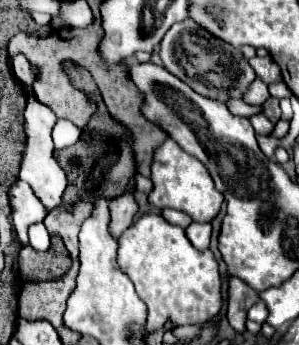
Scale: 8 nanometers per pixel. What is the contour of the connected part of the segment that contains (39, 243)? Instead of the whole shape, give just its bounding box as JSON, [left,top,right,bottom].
[28,222,50,252]

